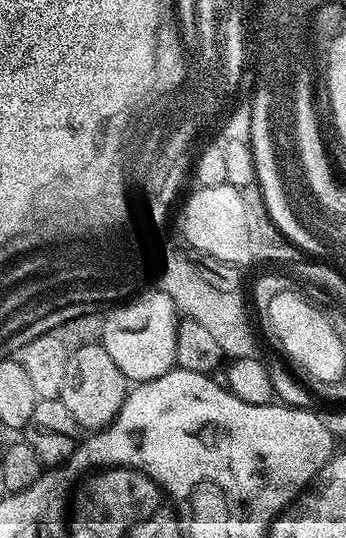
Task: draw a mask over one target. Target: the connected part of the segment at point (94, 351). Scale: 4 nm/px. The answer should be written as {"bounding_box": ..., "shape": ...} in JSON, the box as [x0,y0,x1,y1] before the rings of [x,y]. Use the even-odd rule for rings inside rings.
{"bounding_box":[59,342,130,433],"shape":[[[99,342],[84,343],[80,348],[73,350],[68,357],[66,377],[60,390],[59,399],[74,413],[74,421],[81,429],[95,433],[116,420],[117,413],[128,397],[130,381],[114,365],[114,357],[106,353],[106,349]]]}

